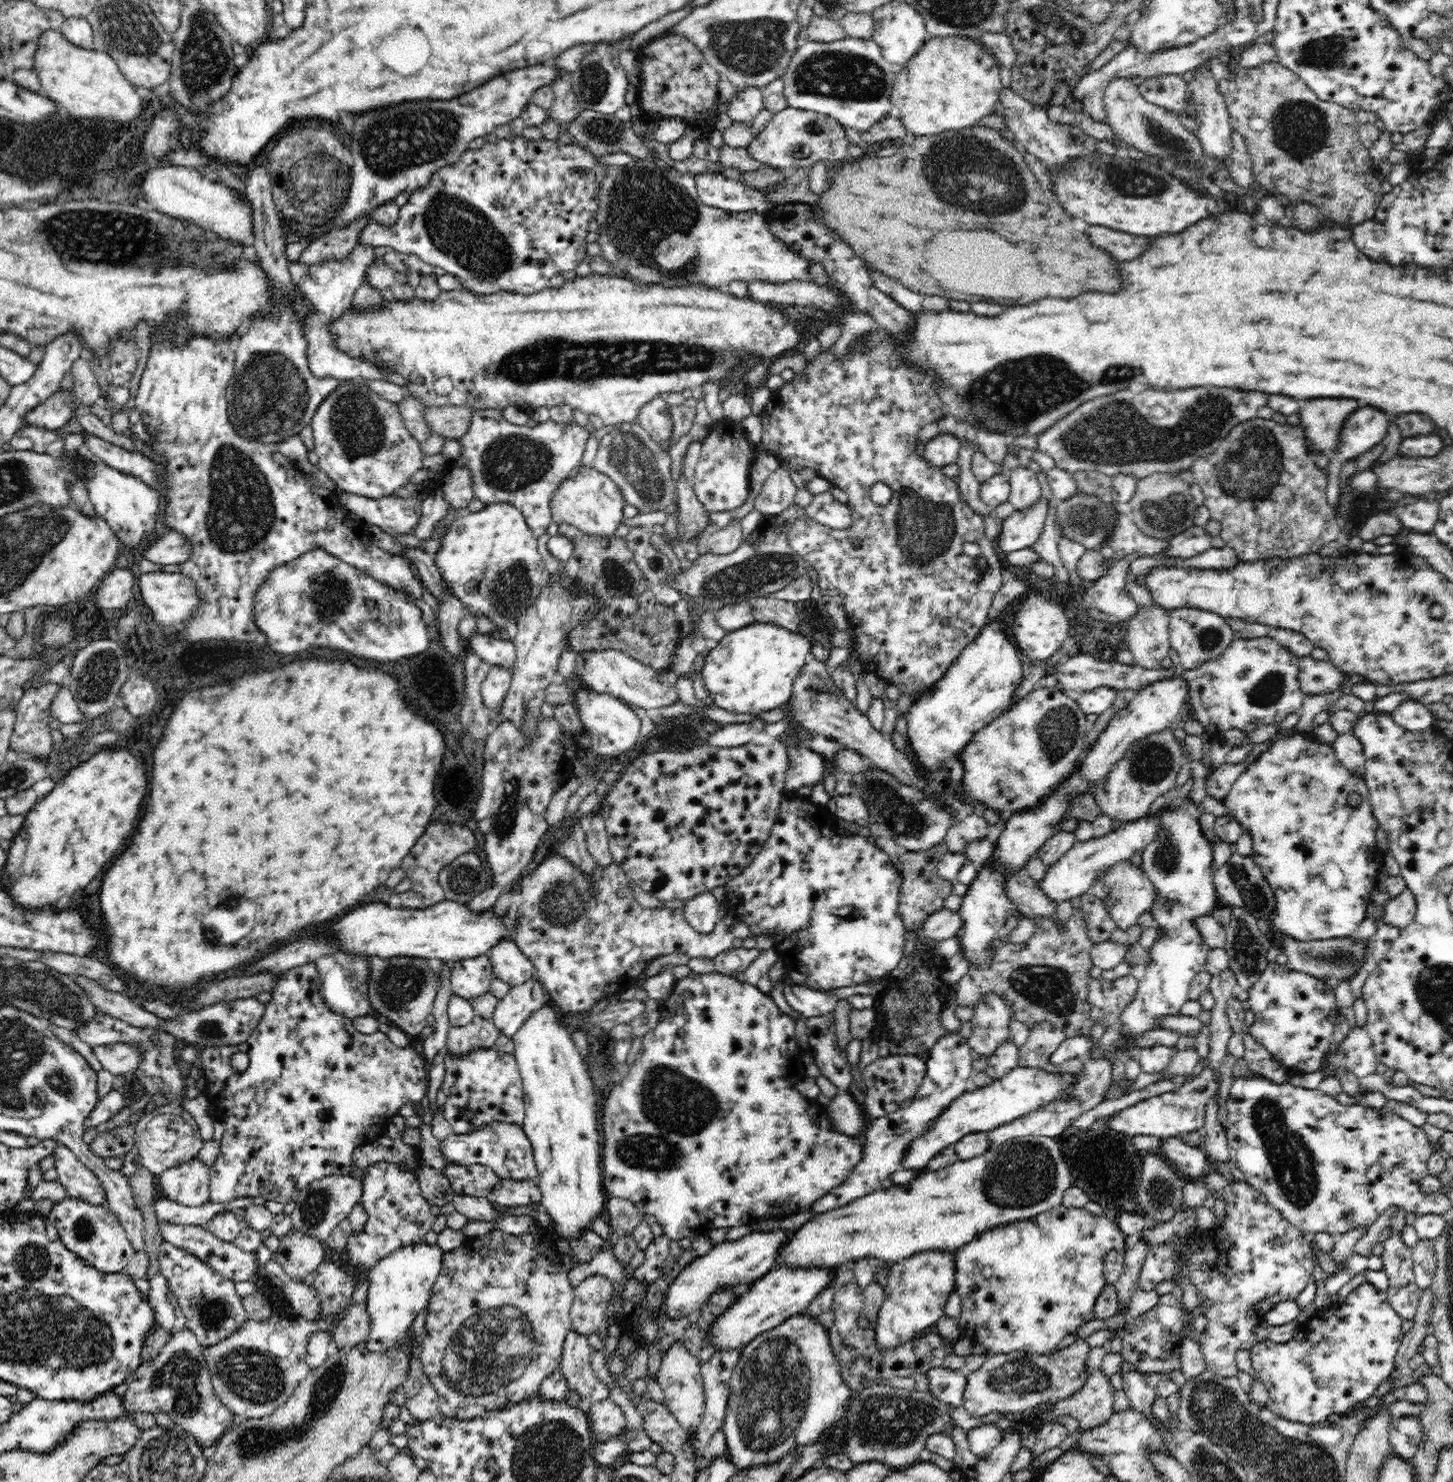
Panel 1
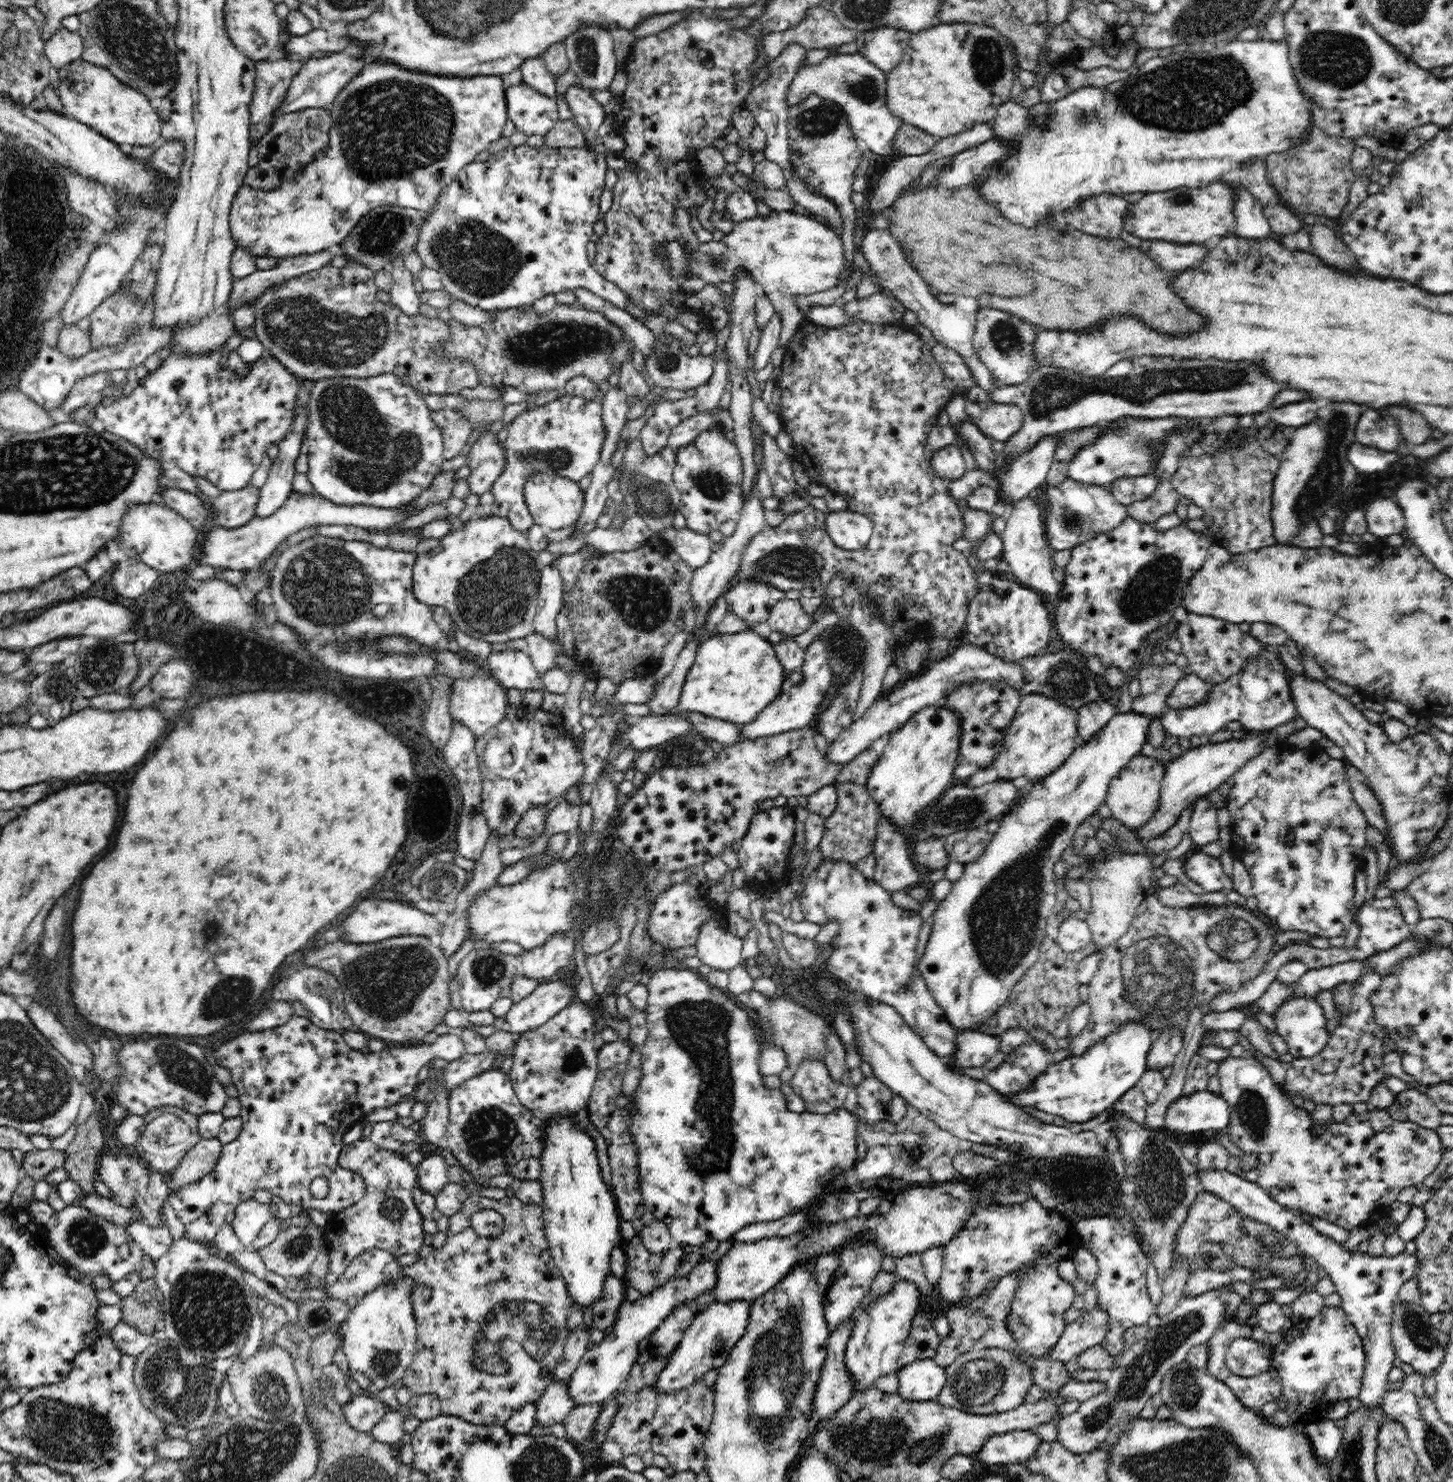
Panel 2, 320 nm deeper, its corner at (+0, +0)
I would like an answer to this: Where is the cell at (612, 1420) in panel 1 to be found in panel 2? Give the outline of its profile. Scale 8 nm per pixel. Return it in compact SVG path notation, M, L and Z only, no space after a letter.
M600 1403L576 1405L572 1408L570 1414L562 1422L566 1434L565 1439L576 1444L588 1442L598 1414L600 1414Z

